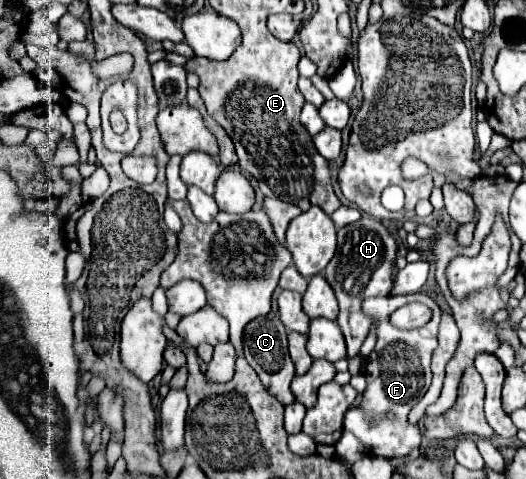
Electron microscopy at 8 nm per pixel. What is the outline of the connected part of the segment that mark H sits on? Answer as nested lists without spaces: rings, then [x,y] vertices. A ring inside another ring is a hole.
[[[367,214],[361,216],[361,220],[339,228],[337,230],[337,252],[331,258],[331,262],[325,268],[325,278],[335,290],[335,296],[339,300],[339,318],[337,324],[343,330],[345,342],[347,342],[347,356],[355,356],[369,334],[373,326],[373,318],[369,318],[361,310],[361,302],[369,296],[389,296],[393,288],[395,278],[395,258],[397,258],[397,240],[387,230],[387,226],[377,220],[369,218]]]

